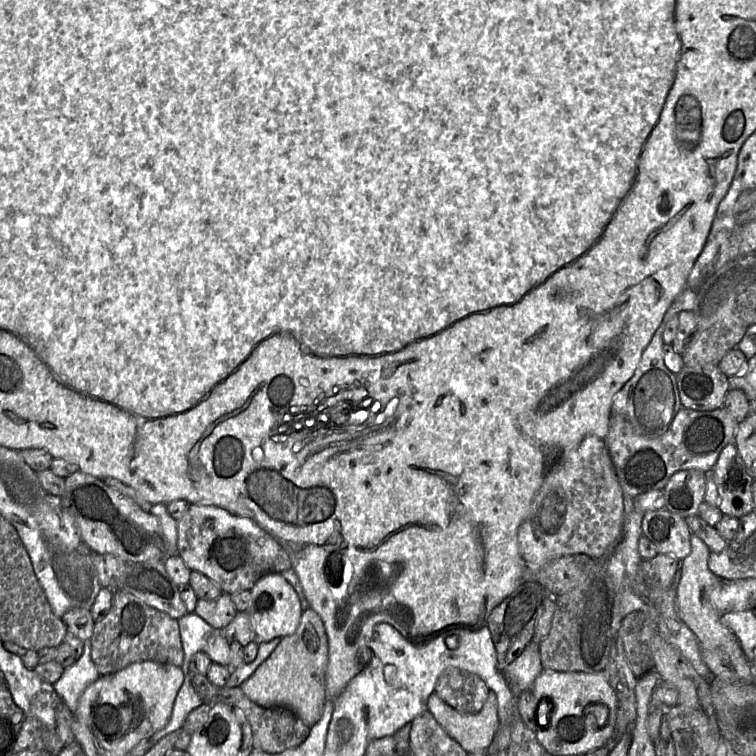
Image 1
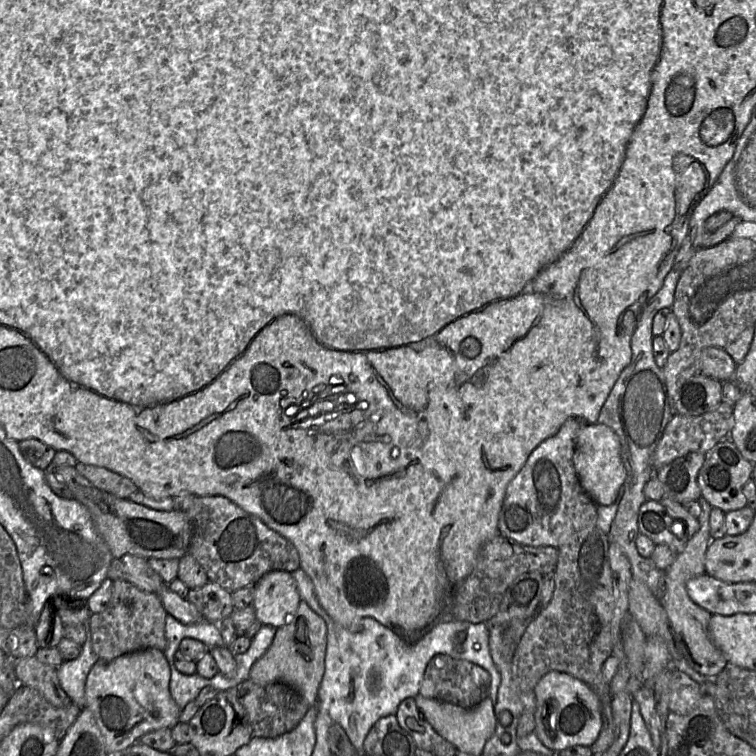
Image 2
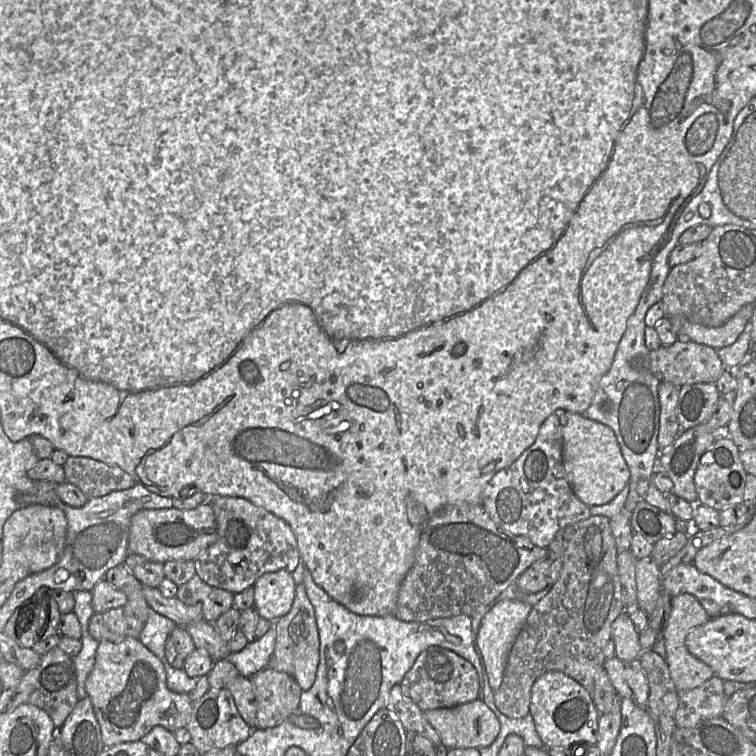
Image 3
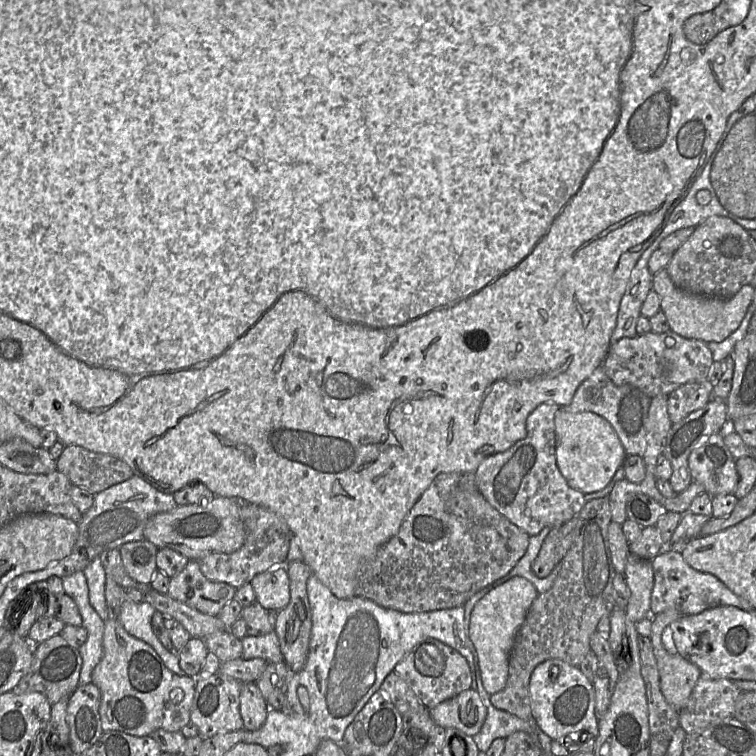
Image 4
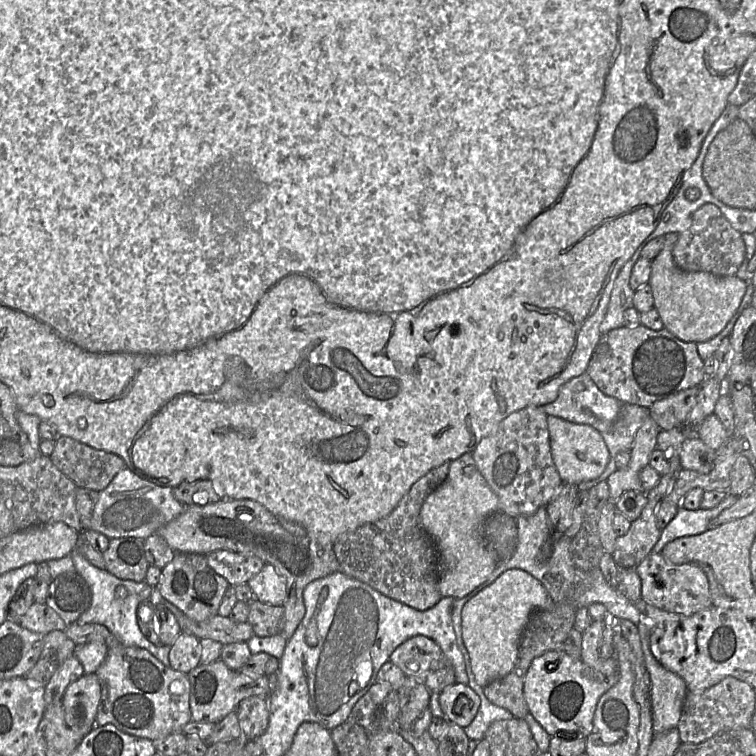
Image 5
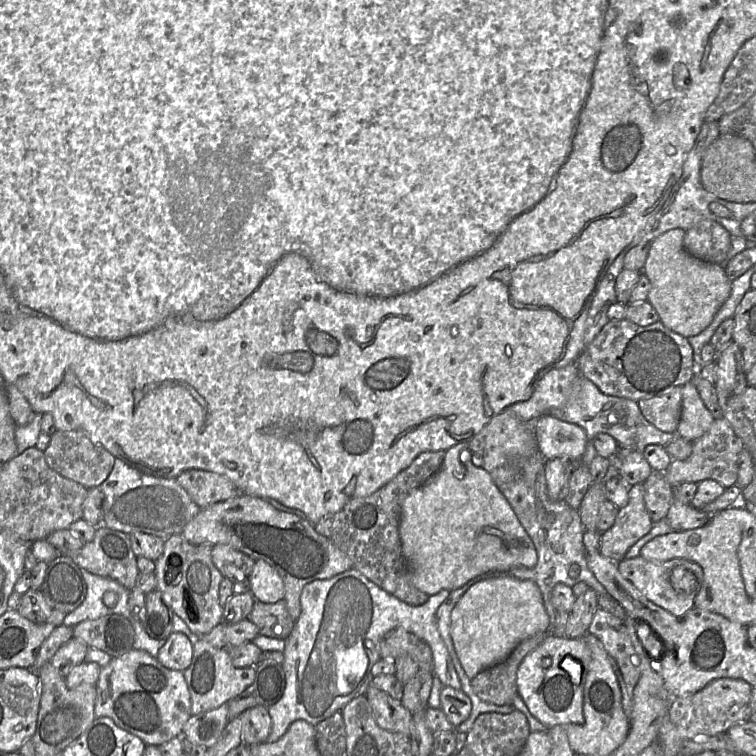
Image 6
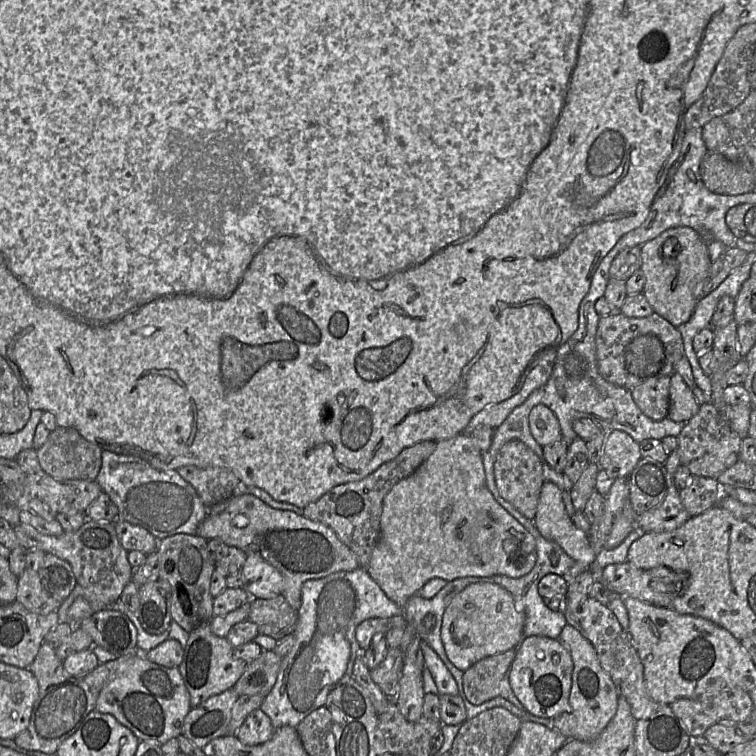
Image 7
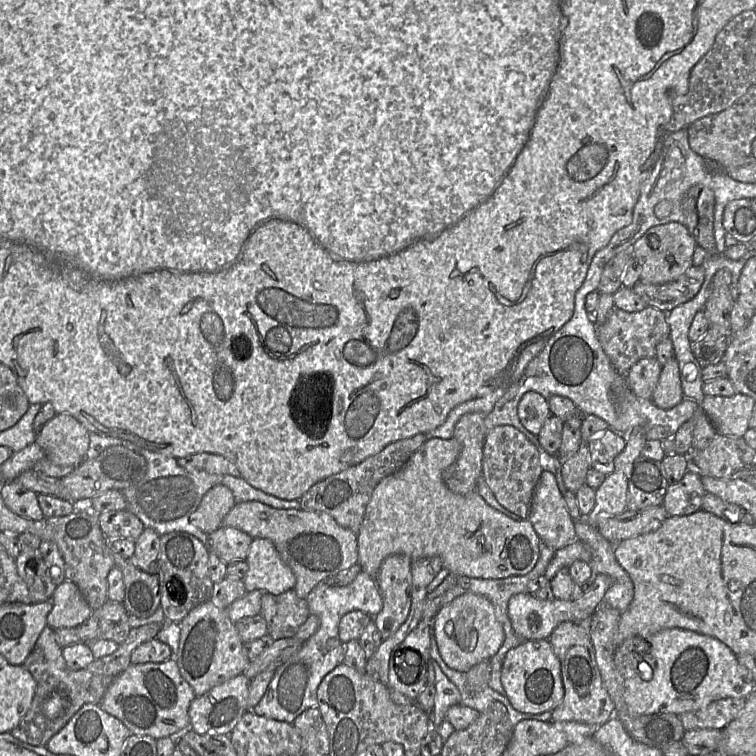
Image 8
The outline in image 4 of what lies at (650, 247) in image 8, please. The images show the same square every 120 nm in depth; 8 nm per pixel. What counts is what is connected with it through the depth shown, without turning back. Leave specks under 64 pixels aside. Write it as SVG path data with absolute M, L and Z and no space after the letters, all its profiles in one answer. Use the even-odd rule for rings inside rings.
M667 267L653 275L653 290L660 298L660 308L665 314L670 330L686 339L709 342L722 342L741 324L749 306L753 303L754 288L743 286L728 299L692 294L677 288L672 282Z

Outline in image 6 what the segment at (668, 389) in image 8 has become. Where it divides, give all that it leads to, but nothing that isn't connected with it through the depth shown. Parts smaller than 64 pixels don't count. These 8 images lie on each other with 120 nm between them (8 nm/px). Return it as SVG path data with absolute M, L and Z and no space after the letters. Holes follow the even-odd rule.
M691 382L685 383L681 388L682 411L676 433L680 438L692 442L709 430L715 418Z

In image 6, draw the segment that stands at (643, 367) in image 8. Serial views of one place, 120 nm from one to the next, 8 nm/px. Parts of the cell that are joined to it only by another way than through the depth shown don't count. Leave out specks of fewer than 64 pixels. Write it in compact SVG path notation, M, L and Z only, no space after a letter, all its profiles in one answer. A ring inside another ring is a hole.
M682 388L670 389L664 394L637 401L643 416L663 432L675 433L681 418Z

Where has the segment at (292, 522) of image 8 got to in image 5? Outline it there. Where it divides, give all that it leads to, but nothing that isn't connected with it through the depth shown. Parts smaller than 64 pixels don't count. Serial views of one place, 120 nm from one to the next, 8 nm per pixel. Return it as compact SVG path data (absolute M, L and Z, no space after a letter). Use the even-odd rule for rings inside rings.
M221 499L207 505L192 505L175 519L157 531L175 552L208 555L217 550L228 550L240 554L253 554L265 564L272 565L279 574L286 579L286 599L284 602L284 616L281 635L289 640L305 616L303 590L310 582L339 571L336 555L331 550L317 547L308 536L296 537L285 530L277 517L256 501L248 499Z

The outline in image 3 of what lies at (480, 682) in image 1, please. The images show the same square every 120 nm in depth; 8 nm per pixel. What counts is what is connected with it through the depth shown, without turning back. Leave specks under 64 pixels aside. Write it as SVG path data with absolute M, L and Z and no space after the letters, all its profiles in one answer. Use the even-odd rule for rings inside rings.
M430 646L423 650L403 677L401 686L422 711L450 708L479 698L479 678L474 666L441 646Z

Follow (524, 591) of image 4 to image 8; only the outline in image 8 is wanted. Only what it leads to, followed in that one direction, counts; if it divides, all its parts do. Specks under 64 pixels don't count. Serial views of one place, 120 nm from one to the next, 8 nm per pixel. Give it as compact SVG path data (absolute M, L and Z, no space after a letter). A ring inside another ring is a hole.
M474 593L463 594L442 606L432 621L432 630L442 659L450 668L460 672L467 672L477 663L489 660L505 639L492 602Z

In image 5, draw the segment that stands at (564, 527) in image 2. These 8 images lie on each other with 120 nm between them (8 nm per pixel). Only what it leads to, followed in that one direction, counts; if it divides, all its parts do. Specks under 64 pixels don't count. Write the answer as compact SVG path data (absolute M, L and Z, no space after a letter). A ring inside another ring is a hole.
M541 406L515 411L472 452L479 471L498 497L499 510L514 518L546 507L563 484L551 454L547 417Z

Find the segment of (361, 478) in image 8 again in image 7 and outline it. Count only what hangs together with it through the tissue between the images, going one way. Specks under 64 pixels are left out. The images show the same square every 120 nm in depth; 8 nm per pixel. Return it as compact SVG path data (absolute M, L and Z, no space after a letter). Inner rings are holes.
M421 441L405 448L396 458L382 464L362 480L335 486L317 501L309 503L303 508L303 515L330 527L355 554L359 567L366 569L380 536L382 505L385 496L399 481L416 471L435 451L436 445L434 441Z

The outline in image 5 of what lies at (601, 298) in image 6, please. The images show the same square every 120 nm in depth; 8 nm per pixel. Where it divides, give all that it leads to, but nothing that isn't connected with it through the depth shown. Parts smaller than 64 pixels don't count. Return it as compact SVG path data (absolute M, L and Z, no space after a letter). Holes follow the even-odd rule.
M639 247L623 265L614 281L607 311L600 324L601 334L626 325L624 312L628 308L633 307L633 297L635 294L635 290L631 288L629 280L634 264L641 258L642 248Z

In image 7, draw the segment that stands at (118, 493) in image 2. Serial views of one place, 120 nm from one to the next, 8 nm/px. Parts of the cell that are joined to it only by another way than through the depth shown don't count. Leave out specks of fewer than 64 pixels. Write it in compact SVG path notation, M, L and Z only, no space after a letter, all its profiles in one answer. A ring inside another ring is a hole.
M58 426L50 432L47 441L38 449L41 468L56 480L96 480L102 465L102 449L86 440L76 429Z

